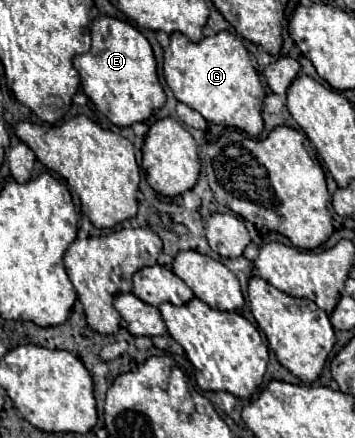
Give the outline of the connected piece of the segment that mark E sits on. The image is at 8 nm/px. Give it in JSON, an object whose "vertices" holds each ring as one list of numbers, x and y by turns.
{"vertices":[[113,17,93,21,91,39,91,49,73,59,73,67,81,75,83,93,93,101,97,111,117,127,147,121,155,109,165,105,165,93,157,79,157,63,149,41,127,21]]}

